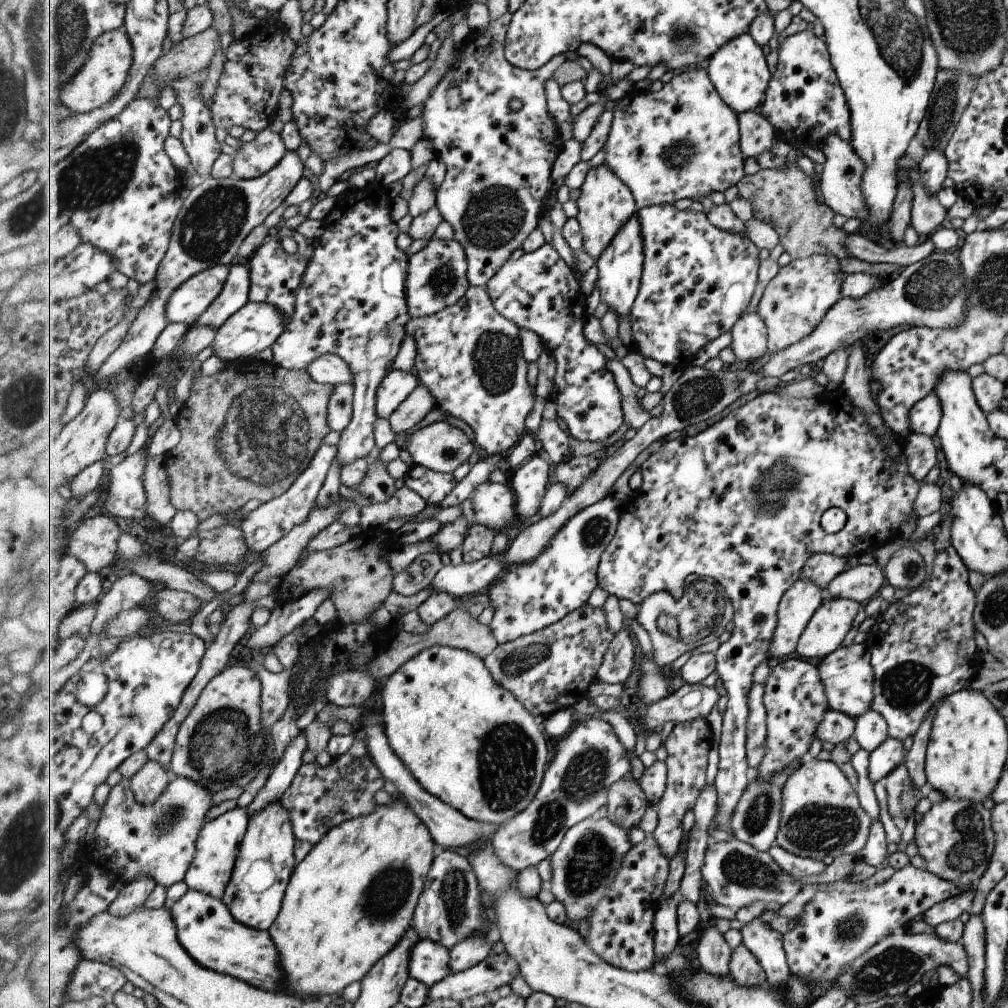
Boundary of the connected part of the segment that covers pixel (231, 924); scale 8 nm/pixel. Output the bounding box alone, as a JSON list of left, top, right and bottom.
[171,889,283,990]

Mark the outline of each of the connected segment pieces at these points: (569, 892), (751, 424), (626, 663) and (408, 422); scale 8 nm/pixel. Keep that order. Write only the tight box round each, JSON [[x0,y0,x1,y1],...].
[[548,817,634,923],[598,391,918,830],[597,630,635,685],[389,385,439,433]]

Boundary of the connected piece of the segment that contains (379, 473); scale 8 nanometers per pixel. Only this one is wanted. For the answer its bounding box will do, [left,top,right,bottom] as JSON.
[355,457,395,504]

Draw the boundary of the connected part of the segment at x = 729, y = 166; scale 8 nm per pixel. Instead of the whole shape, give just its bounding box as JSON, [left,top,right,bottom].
[604,69,746,209]

